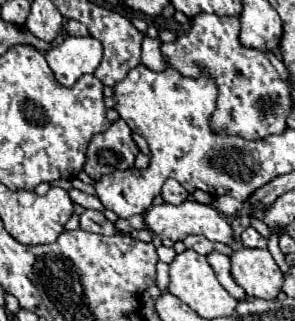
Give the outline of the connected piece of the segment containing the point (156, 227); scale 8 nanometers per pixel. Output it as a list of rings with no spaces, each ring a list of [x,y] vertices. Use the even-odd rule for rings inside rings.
[[[184,201],[180,205],[170,205],[170,203],[164,203],[164,205],[152,205],[146,213],[146,225],[152,233],[156,233],[158,237],[168,237],[172,241],[180,241],[184,239],[186,235],[202,235],[206,237],[208,241],[214,241],[214,243],[224,243],[224,245],[234,245],[234,231],[232,231],[232,225],[230,221],[220,215],[212,205],[202,205],[198,201]]]

